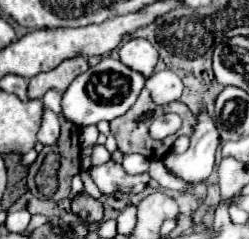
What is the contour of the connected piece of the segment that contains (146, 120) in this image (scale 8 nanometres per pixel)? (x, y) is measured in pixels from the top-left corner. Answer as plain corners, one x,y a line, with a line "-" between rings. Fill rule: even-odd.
144,88
134,106
124,116
118,116
110,122
110,132
118,142
118,150
122,154
138,152
150,160
162,160
170,152
176,138
166,138
162,142
152,140
148,128
152,120
160,114
166,114
166,110
166,106
156,106

